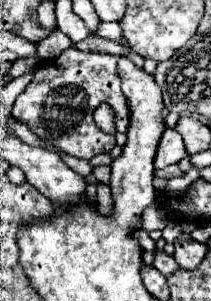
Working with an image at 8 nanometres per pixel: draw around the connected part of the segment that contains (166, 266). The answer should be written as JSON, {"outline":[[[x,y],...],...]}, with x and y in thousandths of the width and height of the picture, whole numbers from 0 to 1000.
{"outline":[[[739,837],[739,864],[730,864],[730,890],[758,897],[777,917],[825,910],[853,884],[834,877],[834,864],[815,850],[796,850],[787,837]]]}

